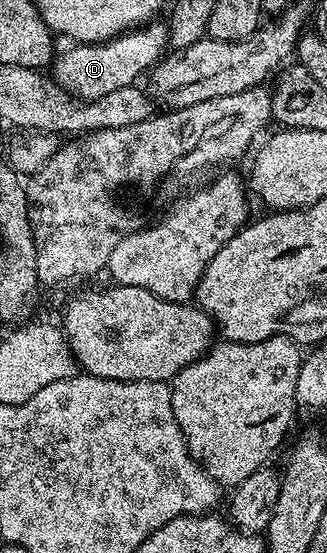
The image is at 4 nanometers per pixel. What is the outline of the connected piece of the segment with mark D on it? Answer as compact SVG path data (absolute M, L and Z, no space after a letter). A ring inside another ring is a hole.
M152 22L147 26L121 32L103 44L76 44L68 46L64 53L57 55L50 65L51 75L60 87L78 100L102 98L122 86L133 86L140 75L156 67L169 47L168 26L164 22Z

